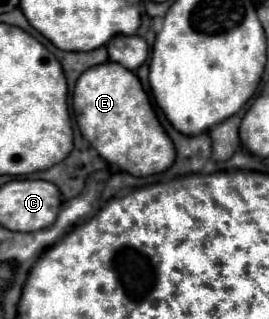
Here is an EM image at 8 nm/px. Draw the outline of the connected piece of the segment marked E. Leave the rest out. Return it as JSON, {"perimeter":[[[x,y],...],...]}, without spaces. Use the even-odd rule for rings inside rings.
{"perimeter":[[[107,61],[87,69],[75,85],[73,115],[81,135],[99,155],[135,177],[163,173],[175,161],[175,145],[165,133],[139,77],[123,65]]]}

